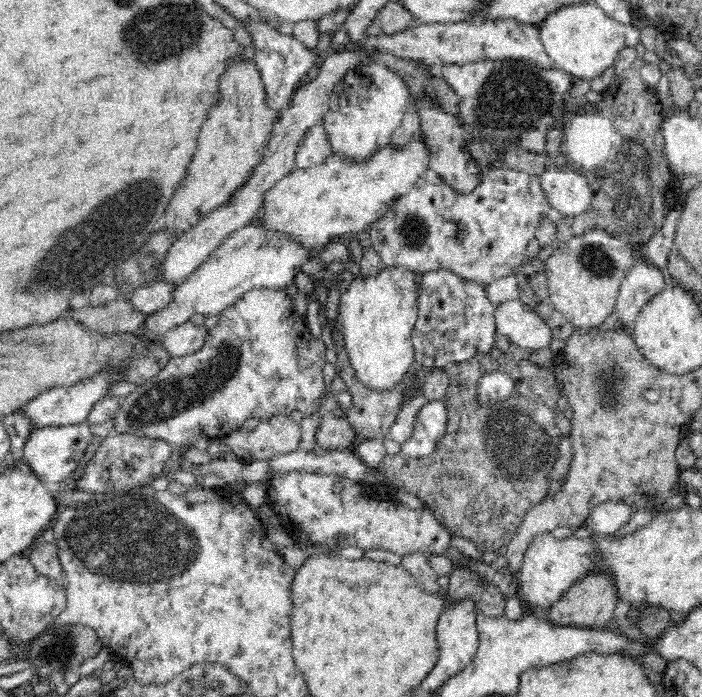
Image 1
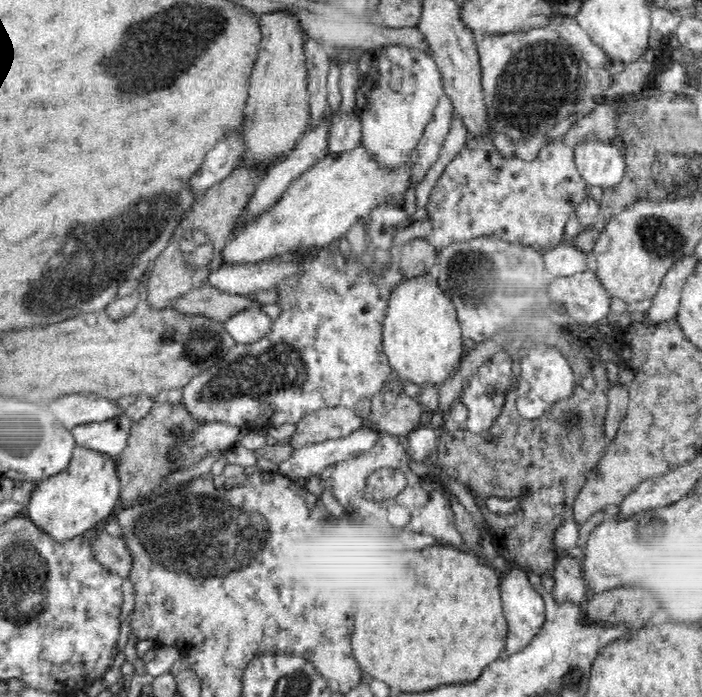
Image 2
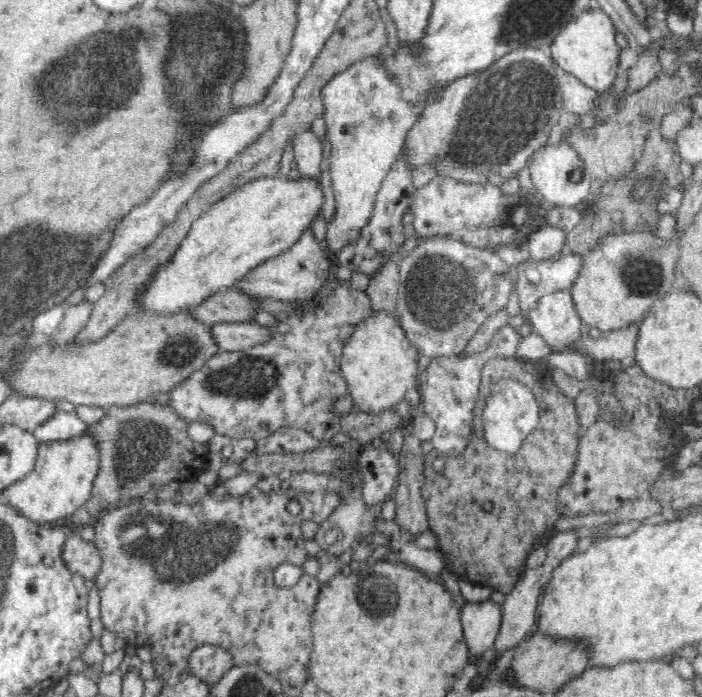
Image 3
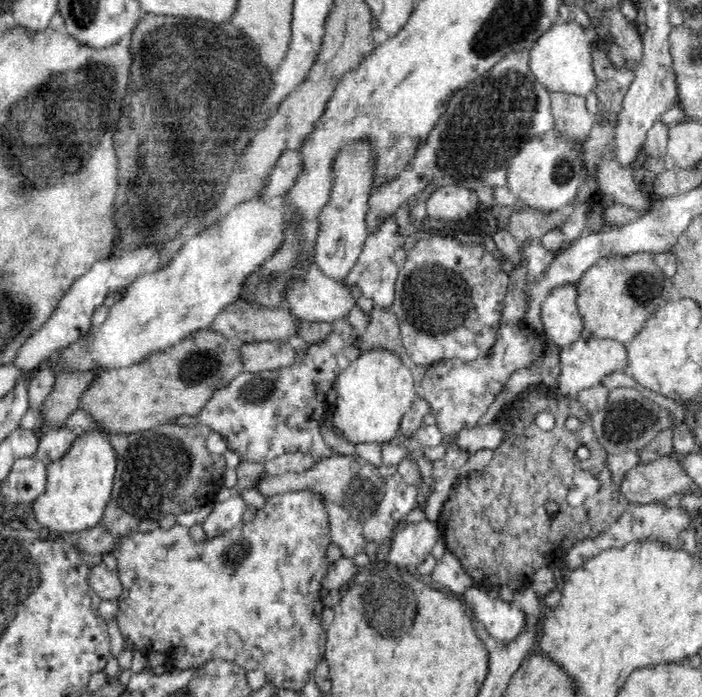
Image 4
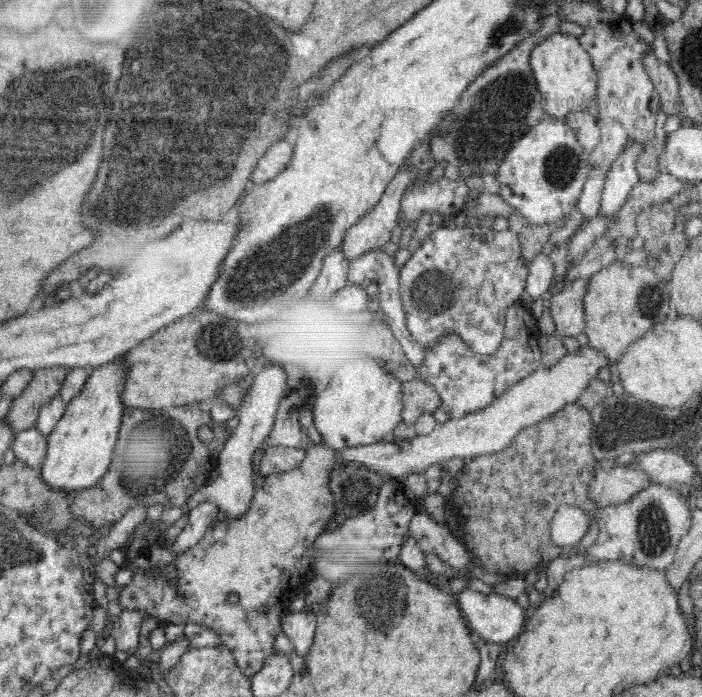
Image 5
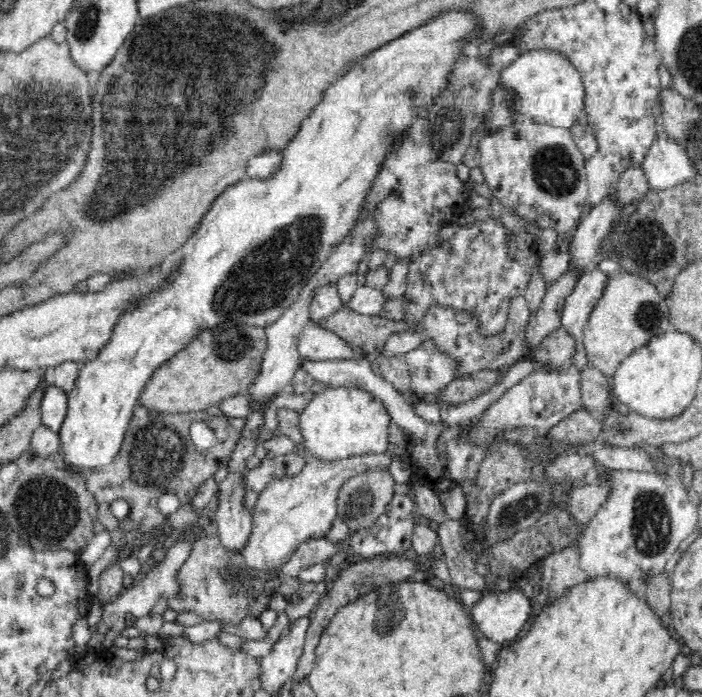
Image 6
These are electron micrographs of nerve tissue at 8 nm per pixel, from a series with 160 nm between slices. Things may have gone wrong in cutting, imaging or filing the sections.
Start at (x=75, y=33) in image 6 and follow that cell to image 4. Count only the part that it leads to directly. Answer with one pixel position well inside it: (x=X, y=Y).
(x=101, y=6)

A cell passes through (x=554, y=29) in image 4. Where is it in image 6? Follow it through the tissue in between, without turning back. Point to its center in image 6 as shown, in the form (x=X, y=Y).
(x=551, y=91)

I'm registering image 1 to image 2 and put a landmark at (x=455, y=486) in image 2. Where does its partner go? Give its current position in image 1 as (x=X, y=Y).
(x=399, y=507)

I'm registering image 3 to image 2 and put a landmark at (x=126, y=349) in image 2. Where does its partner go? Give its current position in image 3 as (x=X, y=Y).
(x=93, y=350)

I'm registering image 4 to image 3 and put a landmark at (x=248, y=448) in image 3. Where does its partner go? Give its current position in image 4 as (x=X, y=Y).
(x=254, y=464)

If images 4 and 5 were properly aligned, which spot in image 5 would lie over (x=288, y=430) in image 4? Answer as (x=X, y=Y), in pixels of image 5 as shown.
(x=283, y=415)

